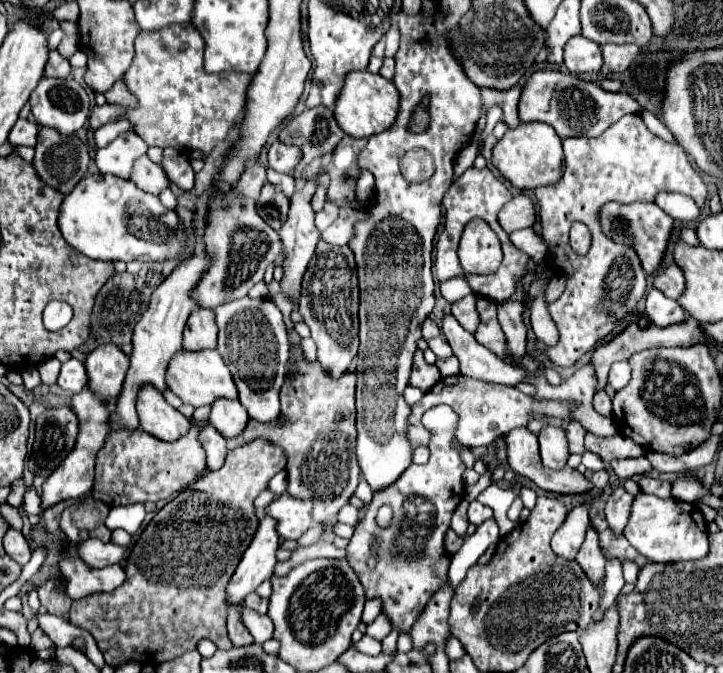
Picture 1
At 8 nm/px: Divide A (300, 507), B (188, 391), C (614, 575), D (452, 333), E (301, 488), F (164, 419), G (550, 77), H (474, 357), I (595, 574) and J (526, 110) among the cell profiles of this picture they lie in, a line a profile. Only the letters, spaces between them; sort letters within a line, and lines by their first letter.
A
B
C
D H
E
F
G J
I

